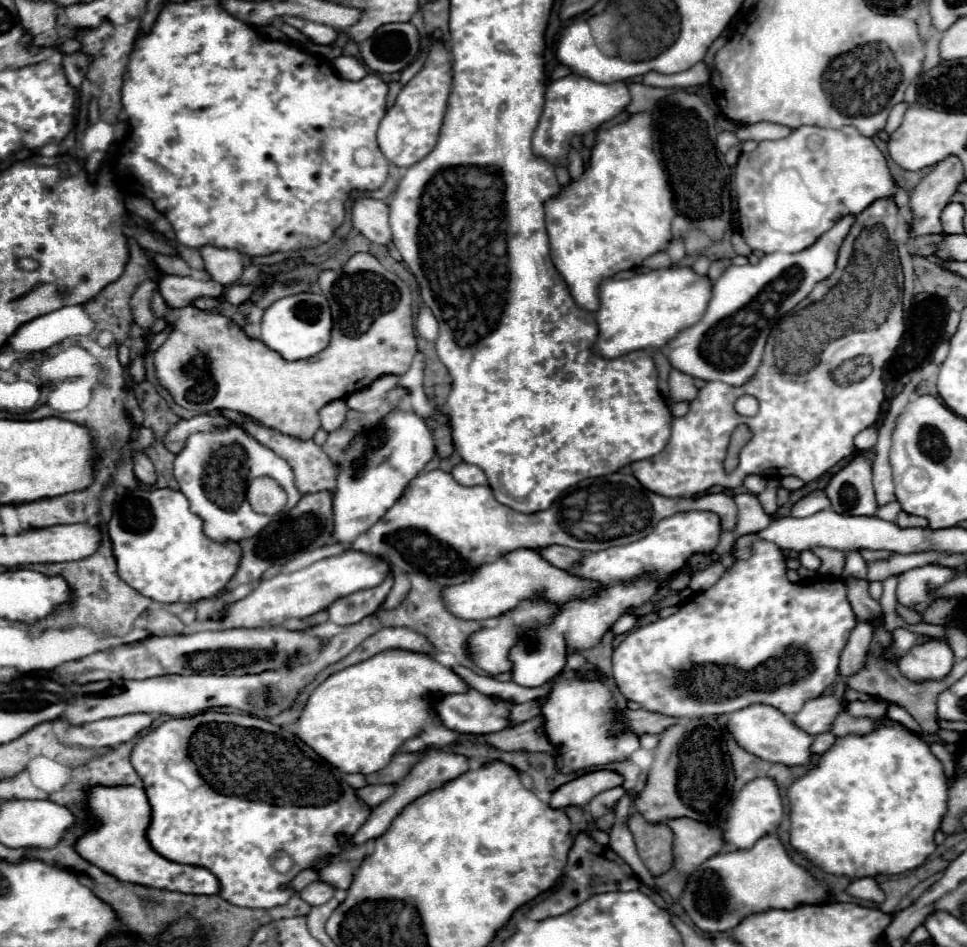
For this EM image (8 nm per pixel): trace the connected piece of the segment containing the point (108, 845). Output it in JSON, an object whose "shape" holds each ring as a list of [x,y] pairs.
{"shape":[[[93,785],[87,791],[85,811],[93,819],[93,825],[75,841],[75,851],[91,865],[117,877],[119,881],[129,881],[145,887],[193,895],[219,893],[219,881],[215,879],[215,875],[211,875],[211,871],[195,865],[167,861],[151,849],[147,841],[147,823],[151,821],[151,807],[141,785]]]}

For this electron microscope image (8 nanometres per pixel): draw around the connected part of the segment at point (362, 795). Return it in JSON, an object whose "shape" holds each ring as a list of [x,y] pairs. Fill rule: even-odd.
{"shape":[[[365,785],[361,789],[355,789],[355,793],[361,801],[365,801],[365,805],[377,807],[379,803],[383,803],[383,799],[387,799],[387,795],[391,795],[393,789],[393,785]]]}

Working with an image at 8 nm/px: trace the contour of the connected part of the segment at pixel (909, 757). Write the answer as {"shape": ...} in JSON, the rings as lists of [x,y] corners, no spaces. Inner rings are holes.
{"shape":[[[883,717],[883,721],[867,735],[843,735],[843,737],[835,737],[835,743],[831,745],[829,751],[825,751],[823,755],[819,755],[817,763],[811,765],[811,769],[801,775],[797,781],[793,781],[787,787],[787,799],[789,799],[789,821],[791,821],[791,829],[789,829],[789,843],[791,847],[803,857],[807,859],[811,865],[819,867],[823,873],[829,875],[847,875],[849,879],[859,879],[859,877],[875,877],[875,875],[895,875],[895,873],[905,873],[909,869],[919,867],[933,851],[935,851],[935,831],[941,825],[941,819],[947,813],[947,775],[943,771],[943,763],[931,753],[929,745],[925,741],[921,741],[919,735],[911,733],[907,727],[903,727],[897,721],[891,721],[889,717]]]}

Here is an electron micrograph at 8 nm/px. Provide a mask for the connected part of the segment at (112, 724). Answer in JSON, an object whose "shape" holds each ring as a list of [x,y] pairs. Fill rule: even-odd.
{"shape":[[[133,713],[133,715],[111,717],[111,719],[101,719],[101,721],[69,727],[65,737],[71,745],[81,745],[89,749],[117,747],[121,743],[135,739],[135,735],[147,729],[151,723],[153,719],[149,715]]]}

